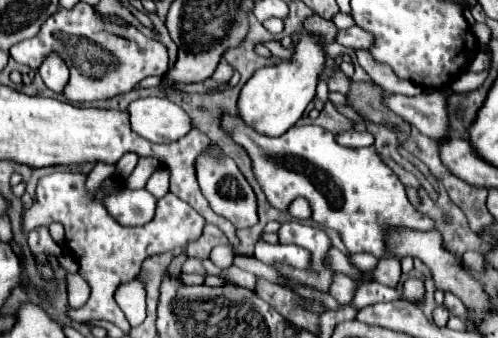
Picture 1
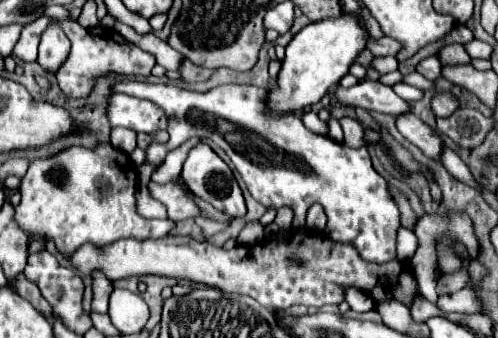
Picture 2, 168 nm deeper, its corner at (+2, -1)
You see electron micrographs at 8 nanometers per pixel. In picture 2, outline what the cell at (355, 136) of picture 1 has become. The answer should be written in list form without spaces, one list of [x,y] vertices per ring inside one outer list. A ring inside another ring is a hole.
[[[306,111],[304,117],[302,117],[302,121],[304,121],[304,125],[306,125],[310,131],[320,133],[320,135],[328,135],[328,125],[326,125],[324,121],[320,121],[314,111]]]

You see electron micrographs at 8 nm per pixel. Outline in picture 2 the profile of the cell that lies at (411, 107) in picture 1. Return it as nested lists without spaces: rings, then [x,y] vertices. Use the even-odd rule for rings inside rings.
[[[362,81],[350,89],[340,87],[336,95],[338,95],[338,101],[342,101],[342,103],[350,103],[354,107],[364,107],[368,111],[388,113],[394,117],[400,117],[400,115],[412,111],[408,101],[398,97],[392,87],[388,87],[380,81]]]

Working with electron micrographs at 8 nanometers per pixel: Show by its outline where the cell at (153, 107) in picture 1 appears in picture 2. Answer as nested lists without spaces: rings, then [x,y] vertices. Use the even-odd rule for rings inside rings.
[[[116,93],[110,99],[108,119],[112,127],[126,127],[136,133],[154,135],[168,129],[168,117],[164,111],[146,99],[136,99],[124,93]]]

